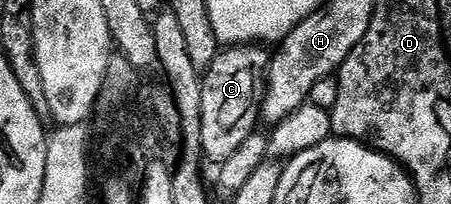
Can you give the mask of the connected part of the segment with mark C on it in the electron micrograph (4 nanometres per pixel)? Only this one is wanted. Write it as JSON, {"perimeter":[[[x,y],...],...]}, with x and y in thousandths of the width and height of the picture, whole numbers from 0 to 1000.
{"perimeter":[[[534,211],[488,240],[475,299],[448,368],[448,760],[472,809],[499,799],[545,672],[570,657],[585,520],[585,431],[594,324],[603,309],[596,235]]]}

